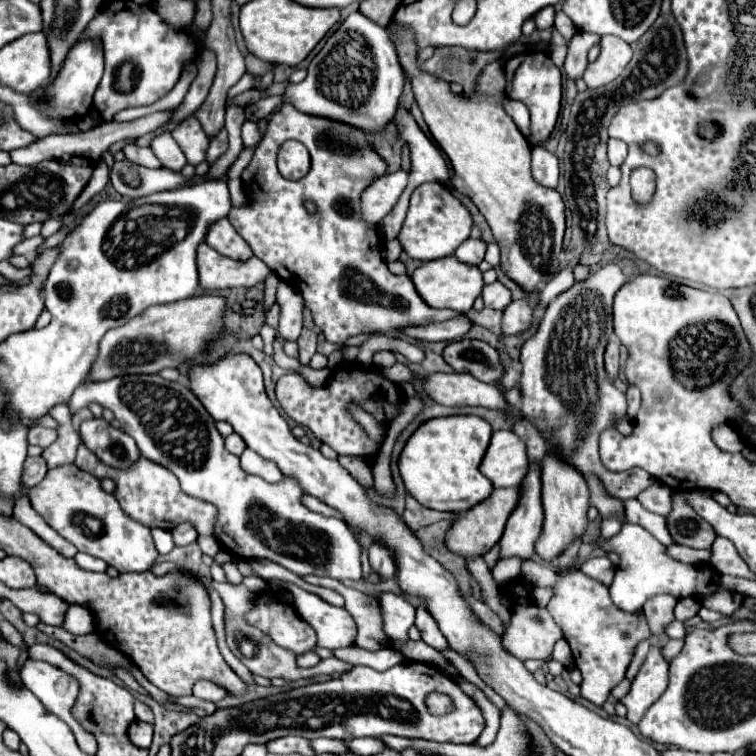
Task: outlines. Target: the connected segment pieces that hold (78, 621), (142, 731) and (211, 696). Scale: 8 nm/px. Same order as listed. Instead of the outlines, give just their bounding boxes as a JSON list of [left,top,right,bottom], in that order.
[[64,605,94,635],[128,721,152,749],[194,679,228,703]]

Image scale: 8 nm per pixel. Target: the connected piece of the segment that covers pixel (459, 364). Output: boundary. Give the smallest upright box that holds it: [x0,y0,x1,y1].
[442,341,504,383]

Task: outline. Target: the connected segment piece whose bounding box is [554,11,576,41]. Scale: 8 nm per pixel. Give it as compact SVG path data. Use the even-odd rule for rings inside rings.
M558 11L556 13L556 23L554 23L554 27L562 33L562 37L566 39L566 41L570 41L572 37L574 37L574 33L576 33L576 27L574 27L574 23L562 13L562 11Z

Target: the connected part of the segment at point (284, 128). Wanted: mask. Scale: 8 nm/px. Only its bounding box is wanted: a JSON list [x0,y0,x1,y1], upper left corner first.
[228,105,460,345]

